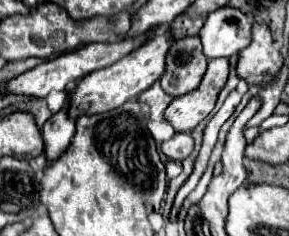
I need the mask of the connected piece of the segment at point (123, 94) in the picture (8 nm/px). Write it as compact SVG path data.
M170 32L152 34L140 48L132 50L128 56L120 58L118 62L114 62L114 64L110 64L102 70L94 70L88 76L84 76L76 84L76 90L72 92L70 116L78 118L82 114L100 114L100 112L114 110L114 108L122 106L126 100L132 100L140 92L144 92L146 88L150 88L164 74L166 54L168 54L168 48L170 48L170 38L172 38Z

